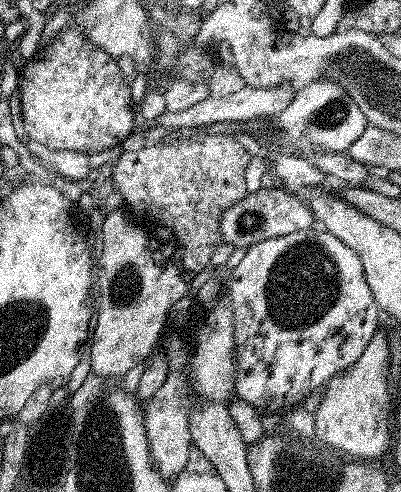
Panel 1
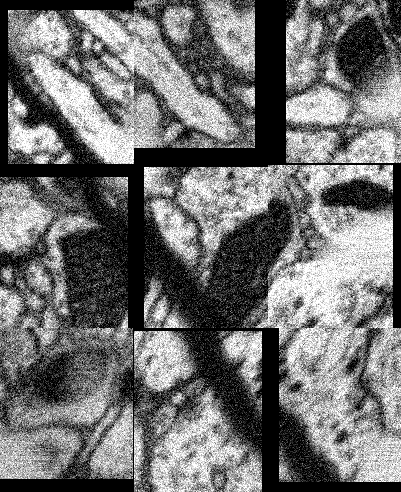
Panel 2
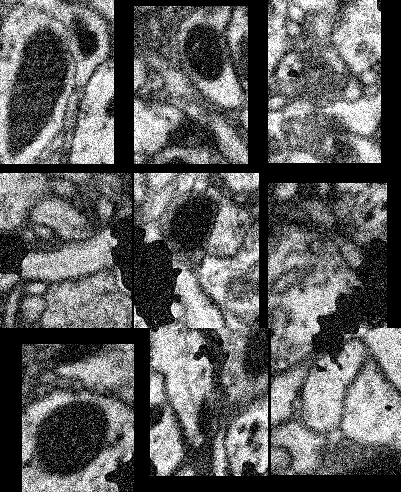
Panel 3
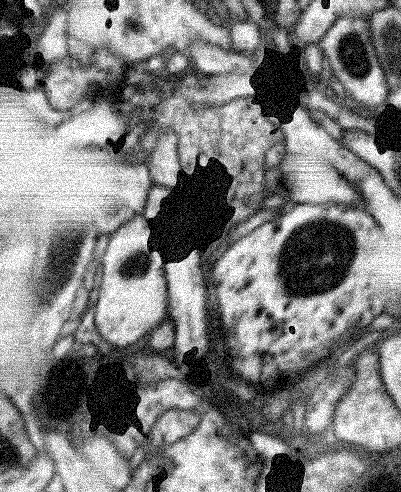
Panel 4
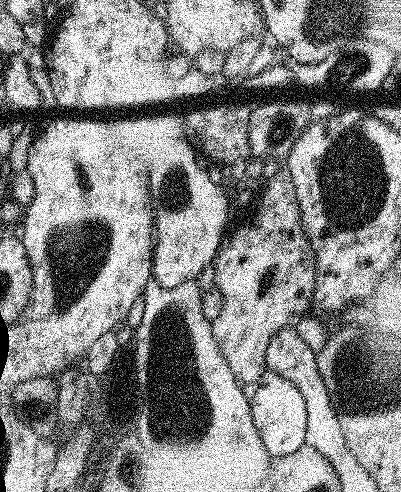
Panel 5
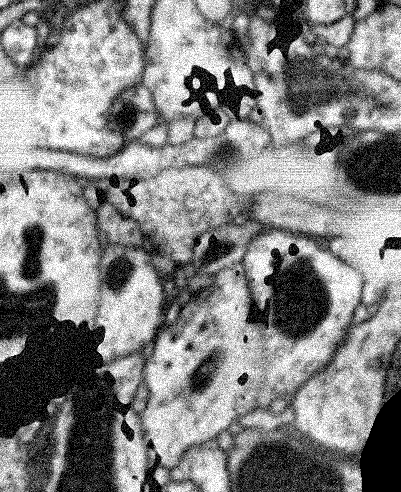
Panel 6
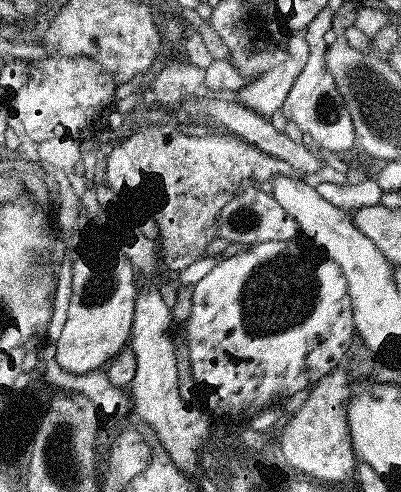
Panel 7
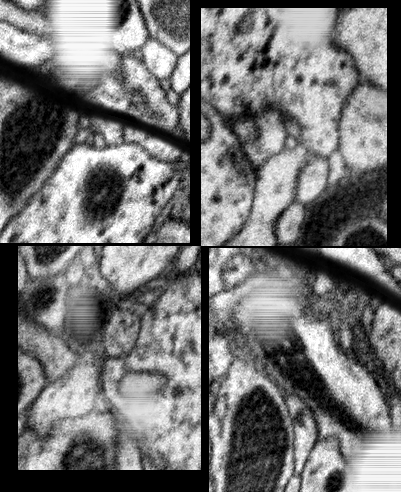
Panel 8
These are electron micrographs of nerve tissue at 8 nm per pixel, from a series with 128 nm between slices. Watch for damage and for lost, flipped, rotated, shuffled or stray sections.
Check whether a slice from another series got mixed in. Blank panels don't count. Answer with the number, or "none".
none

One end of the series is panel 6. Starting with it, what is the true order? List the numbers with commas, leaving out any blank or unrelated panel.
6, 5, 1, 7, 4, 3, 8, 2

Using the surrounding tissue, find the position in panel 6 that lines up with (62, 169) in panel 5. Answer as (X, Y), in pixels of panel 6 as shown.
(13, 237)

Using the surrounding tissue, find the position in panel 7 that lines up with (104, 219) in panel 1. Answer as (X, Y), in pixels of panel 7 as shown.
(84, 213)

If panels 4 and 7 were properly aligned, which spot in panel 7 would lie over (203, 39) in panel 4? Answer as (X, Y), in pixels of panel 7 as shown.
(180, 73)

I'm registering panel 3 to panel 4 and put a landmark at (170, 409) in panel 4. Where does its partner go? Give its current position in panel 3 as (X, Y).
(289, 263)

